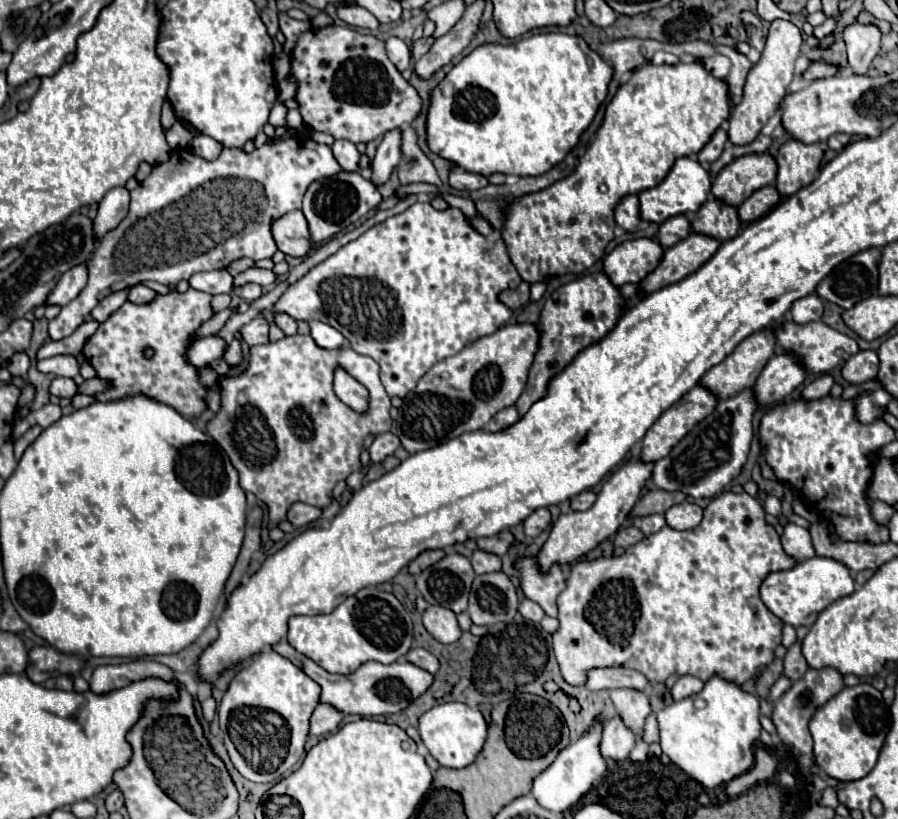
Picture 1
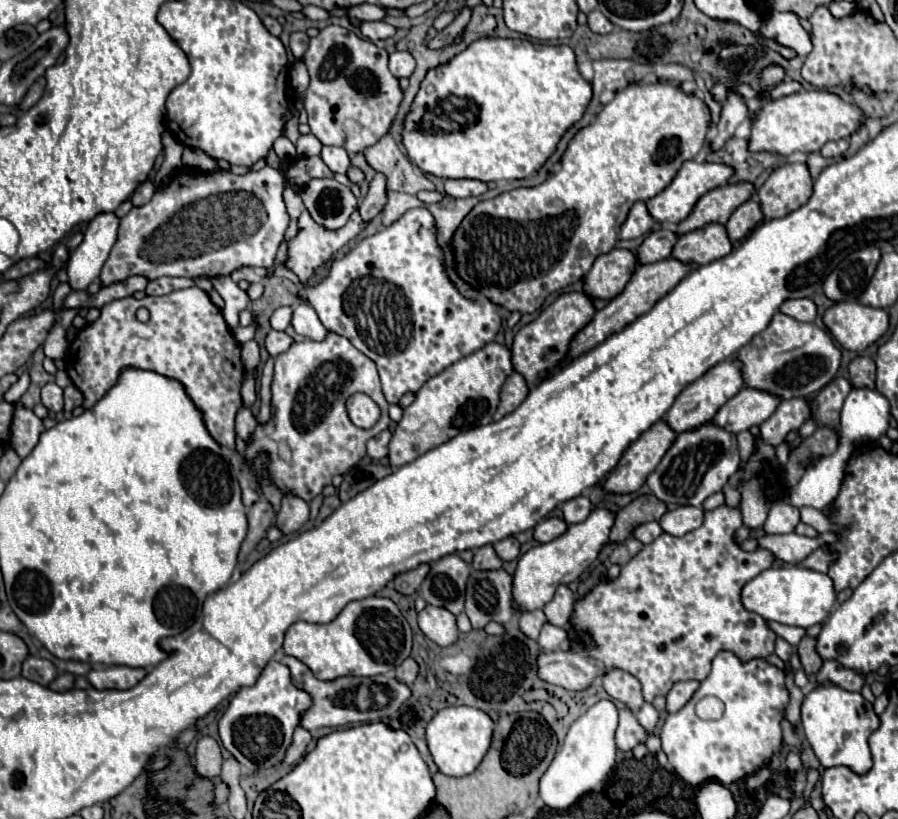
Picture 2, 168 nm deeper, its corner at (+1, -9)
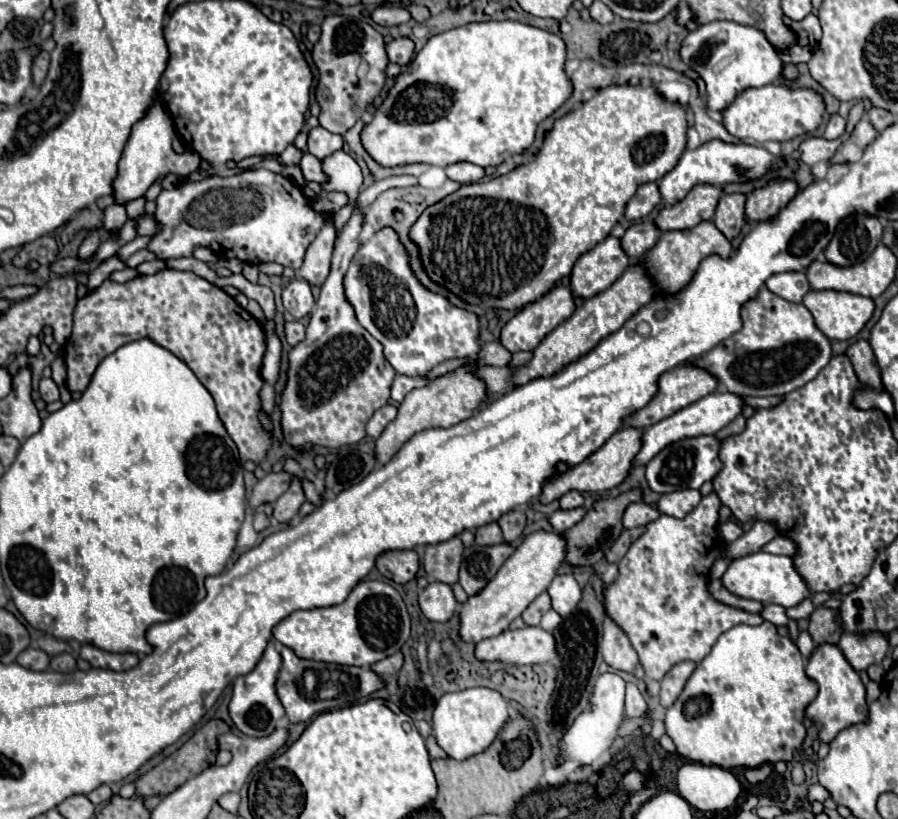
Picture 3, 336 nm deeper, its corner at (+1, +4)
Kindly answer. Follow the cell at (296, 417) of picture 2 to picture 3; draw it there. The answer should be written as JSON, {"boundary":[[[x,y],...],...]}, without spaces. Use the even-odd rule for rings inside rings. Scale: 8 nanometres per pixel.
{"boundary":[[[356,207],[352,211],[352,217],[348,219],[348,223],[336,235],[330,273],[320,289],[316,309],[312,311],[310,325],[306,327],[306,337],[288,351],[288,381],[280,395],[280,405],[278,405],[280,413],[282,413],[280,427],[282,427],[282,435],[284,435],[286,443],[298,451],[308,451],[314,445],[332,449],[332,447],[358,443],[366,435],[366,431],[364,431],[366,421],[374,415],[376,409],[388,405],[390,387],[396,377],[396,371],[392,369],[392,365],[388,365],[388,361],[384,361],[382,345],[356,321],[352,307],[348,305],[348,301],[344,301],[342,277],[358,249],[358,235],[362,231],[362,223],[364,223],[364,211],[360,207]]]}

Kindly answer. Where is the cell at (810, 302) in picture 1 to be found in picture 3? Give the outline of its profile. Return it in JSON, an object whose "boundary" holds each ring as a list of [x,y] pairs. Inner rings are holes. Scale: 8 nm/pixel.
{"boundary":[[[778,273],[766,281],[766,287],[774,295],[792,303],[802,303],[804,295],[810,291],[810,283],[804,273]]]}

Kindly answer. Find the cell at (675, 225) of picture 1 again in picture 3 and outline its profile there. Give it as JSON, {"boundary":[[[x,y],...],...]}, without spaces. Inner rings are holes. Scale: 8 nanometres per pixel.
{"boundary":[[[640,221],[634,223],[626,235],[620,239],[622,241],[622,249],[630,255],[630,257],[644,257],[660,239],[662,231],[658,229],[658,225],[654,221]]]}

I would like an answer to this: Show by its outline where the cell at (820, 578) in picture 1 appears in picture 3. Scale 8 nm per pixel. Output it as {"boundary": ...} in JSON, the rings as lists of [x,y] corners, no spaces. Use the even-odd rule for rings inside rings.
{"boundary":[[[758,551],[746,557],[738,557],[730,563],[728,571],[722,577],[724,587],[744,599],[754,599],[760,603],[776,603],[782,607],[796,607],[798,603],[802,603],[804,599],[812,597],[812,591],[808,589],[806,581],[802,579],[802,575],[796,571],[792,557],[784,557],[784,555],[770,555],[766,551]]]}

